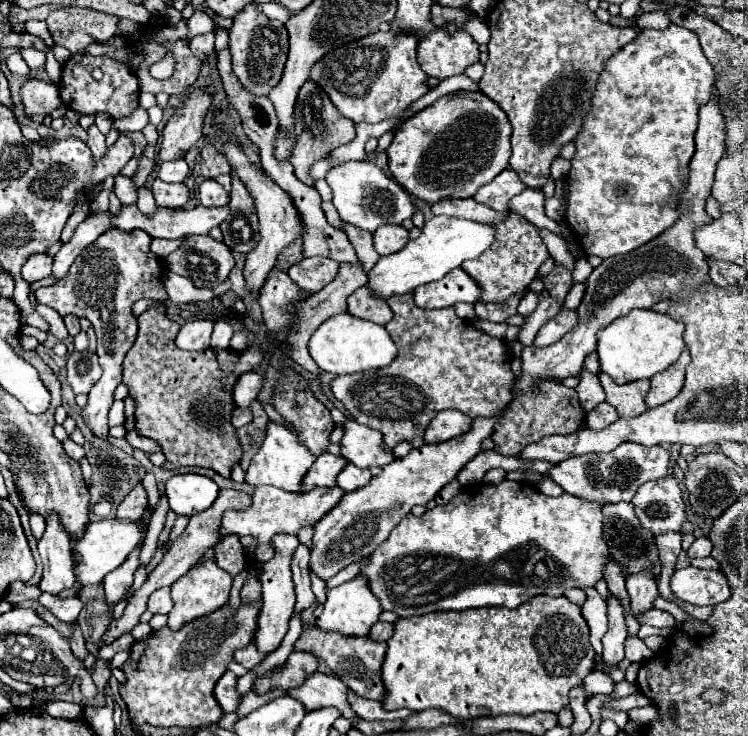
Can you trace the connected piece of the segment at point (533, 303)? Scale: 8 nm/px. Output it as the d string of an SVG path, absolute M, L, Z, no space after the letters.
M528 290L520 301L517 308L517 313L521 315L529 315L537 306L539 301L539 294L535 294Z

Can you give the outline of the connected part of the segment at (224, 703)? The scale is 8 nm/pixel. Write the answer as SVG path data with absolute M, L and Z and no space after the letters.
M227 670L215 686L215 698L225 712L237 712L237 704L241 704L241 696L237 692L237 676Z

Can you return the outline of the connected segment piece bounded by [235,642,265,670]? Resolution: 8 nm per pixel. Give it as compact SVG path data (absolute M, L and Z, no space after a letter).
M251 642L247 648L235 652L235 662L239 662L239 664L241 664L243 668L247 668L247 670L255 668L257 664L261 664L263 658L265 658L265 654L261 654L261 652L255 648L255 642Z

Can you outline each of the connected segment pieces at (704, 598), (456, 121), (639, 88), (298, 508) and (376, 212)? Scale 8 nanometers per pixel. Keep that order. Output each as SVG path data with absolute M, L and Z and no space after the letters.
M695 566L675 570L669 588L677 600L693 606L715 606L731 594L727 578L719 570L701 570Z
M461 92L453 96L443 96L397 128L393 142L387 148L389 172L409 194L429 204L445 198L471 198L483 184L489 184L509 166L509 138L511 124L507 114L483 92Z
M669 24L665 30L639 30L635 40L625 44L625 48L617 50L615 56L609 58L609 62L605 64L605 72L601 72L599 80L597 80L597 88L593 92L593 100L589 106L589 112L585 112L585 120L581 126L579 136L575 136L575 156L571 158L571 172L567 176L567 188L569 188L569 206L567 206L567 224L573 230L573 234L577 236L579 244L583 246L587 256L601 256L601 258L609 258L615 254L625 254L631 252L643 244L647 244L649 240L653 240L655 236L659 236L663 230L667 230L669 226L673 226L679 218L677 212L677 204L681 198L681 192L685 190L687 178L689 178L689 160L695 152L695 130L697 130L697 120L699 120L699 108L703 104L707 104L711 100L711 90L713 90L713 82L715 82L715 74L713 68L709 64L709 60L705 58L701 46L699 46L699 38L687 30L681 28L677 24Z
M257 486L253 494L253 504L247 510L229 510L225 512L221 520L221 538L235 534L239 538L243 536L253 536L257 540L257 550L255 558L259 562L267 562L273 558L273 548L271 548L271 536L277 532L289 532L297 534L303 526L313 526L321 516L325 516L343 496L343 490L339 486L333 488L315 488L309 492L301 494L291 494L283 492L275 486Z
M373 162L341 164L339 168L333 168L325 180L333 188L333 206L337 208L341 220L347 224L353 224L357 228L363 228L371 234L383 224L399 226L399 224L403 224L403 220L413 218L413 214L415 214L411 196Z

